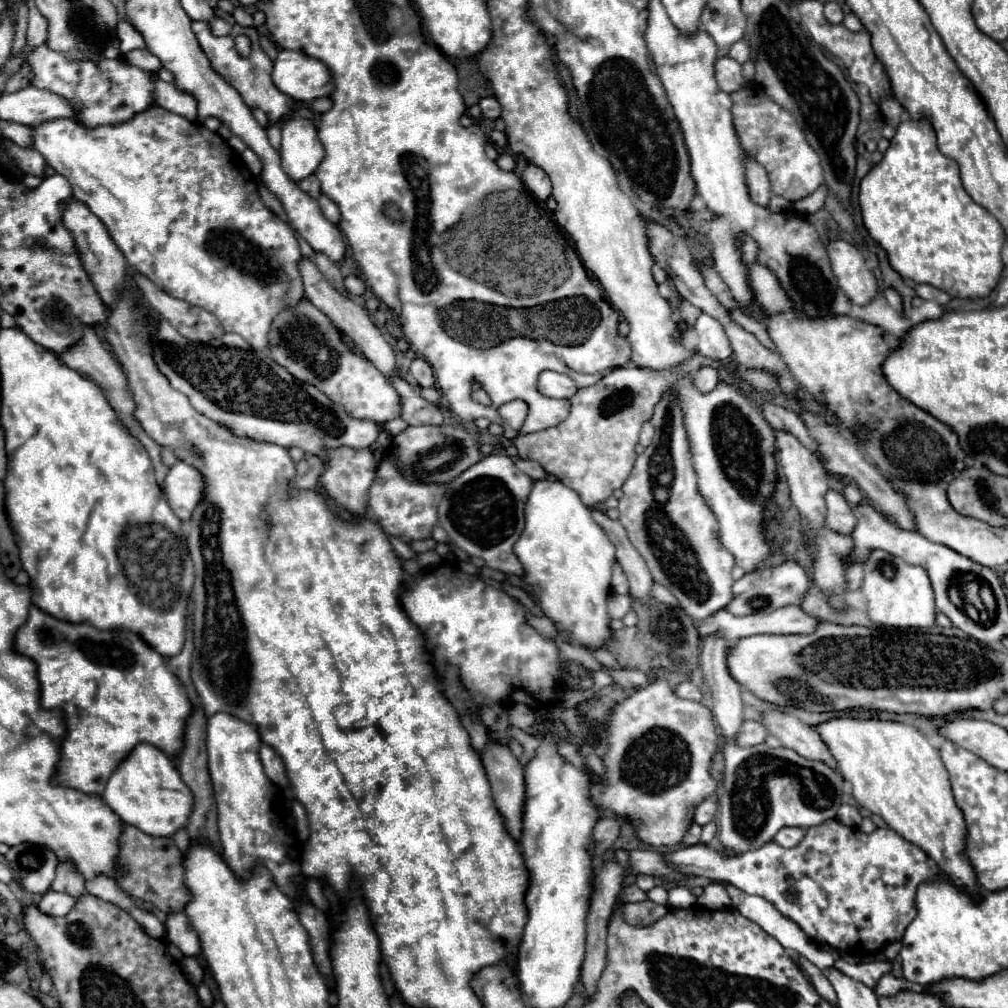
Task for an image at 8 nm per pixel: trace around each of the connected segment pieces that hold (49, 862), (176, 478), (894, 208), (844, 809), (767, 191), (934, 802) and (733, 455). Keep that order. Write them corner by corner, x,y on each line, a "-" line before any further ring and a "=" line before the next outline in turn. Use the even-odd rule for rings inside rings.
31,843
11,847
5,859
15,873
15,879
21,881
23,887
31,893
45,893
51,887
55,879
55,867
59,863
51,849
=
179,461
165,477
165,497
181,521
189,521
195,507
203,501
205,475
193,465
=
907,119
899,123
883,159
861,179
859,205
869,235
885,249
889,265
903,279
933,285
951,297
961,299
987,297
997,285
1003,269
1001,247
1005,243
1005,229
995,215
975,203
963,189
959,165
937,149
935,131
929,121
=
841,805
839,811
837,811
837,819
843,825
849,825
849,827
859,827
861,825
861,813
853,805
=
745,159
745,167
747,167
747,189
749,189
751,201
761,207
767,207
767,203
773,195
767,173
753,159
=
835,717
823,723
813,725
813,729
821,735
823,743
829,747
831,755
837,761
837,771
841,777
851,783
855,801
869,809
871,813
885,819
885,823
897,831
903,839
919,845
935,863
937,867
947,873
955,885
965,887
969,893
977,895
979,885
975,879
975,871
965,855
961,855
965,847
965,821
963,813
957,809
951,793
951,783
947,771
943,767
939,751
931,745
931,741
917,731
913,725
901,721
881,721
881,719
853,719
853,717
=
679,379
671,389
683,403
699,491
719,521
721,543
735,555
739,567
753,571
769,555
761,533
761,511
775,481
773,427
727,383
707,395
695,391
691,379

